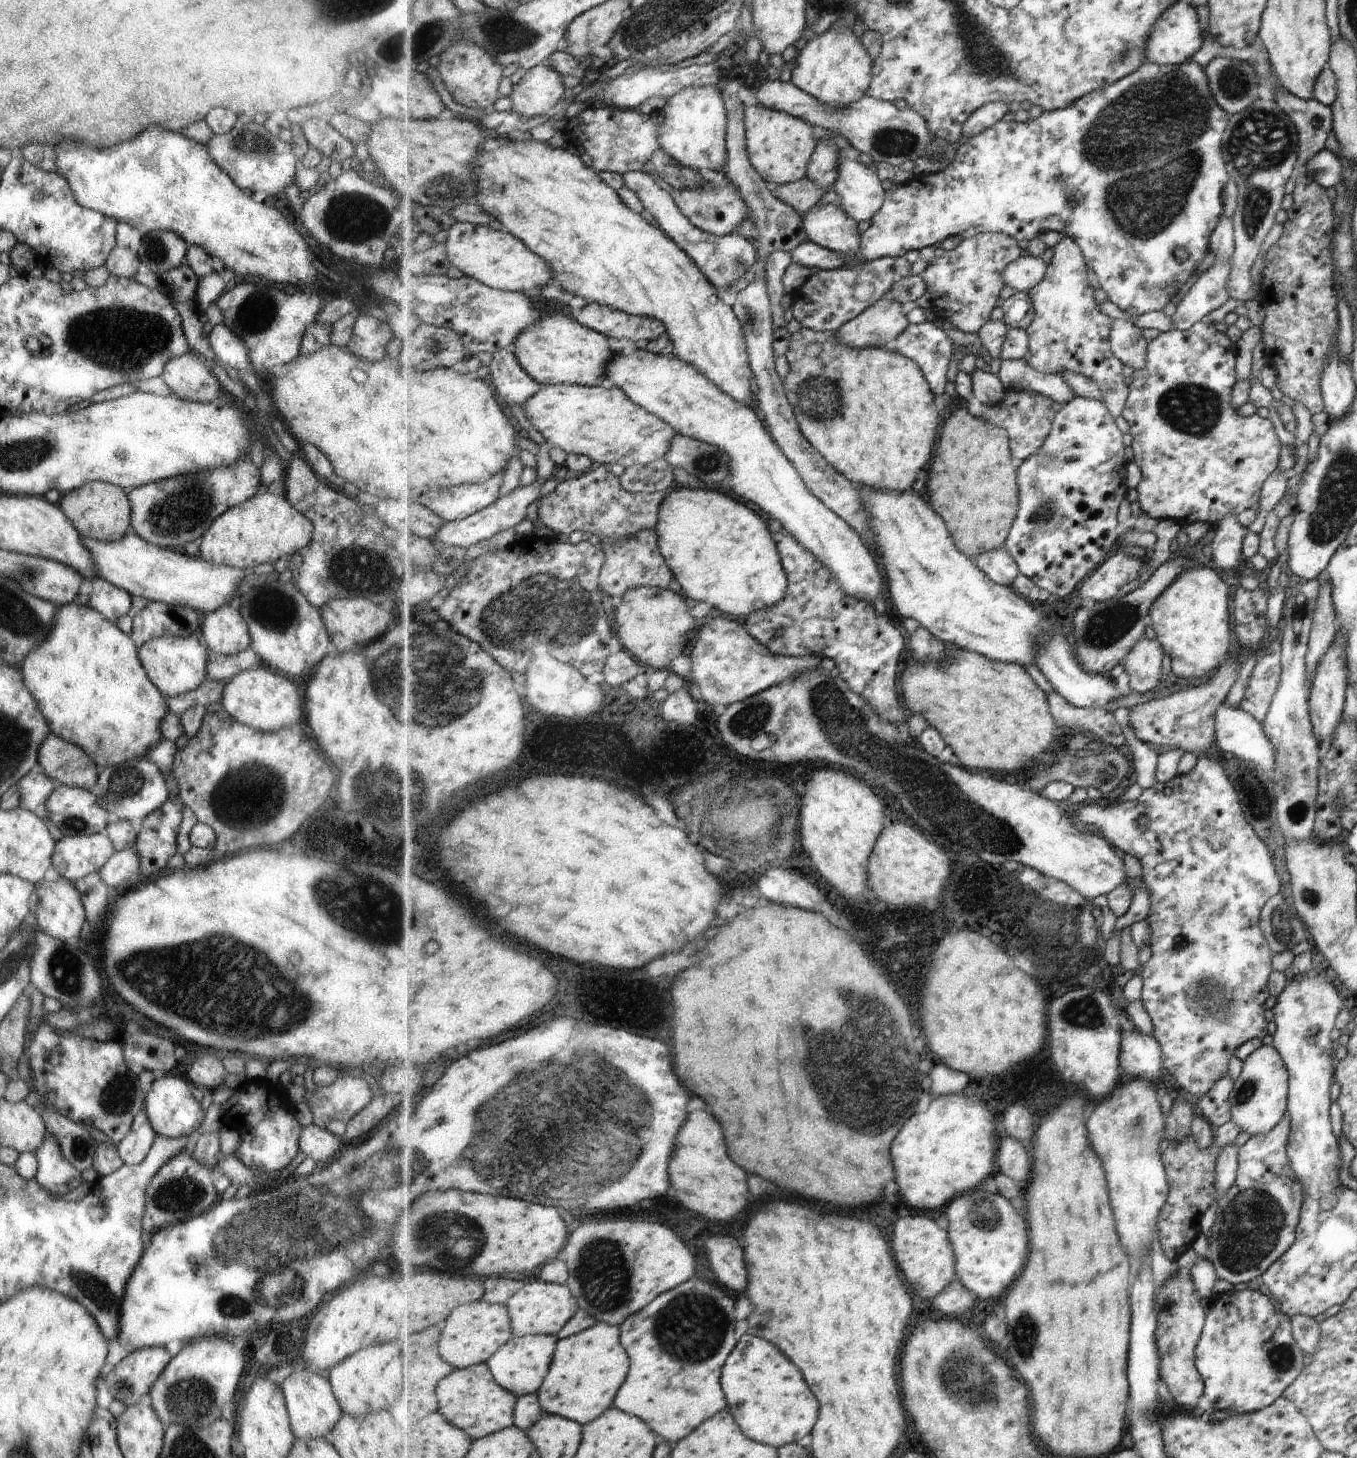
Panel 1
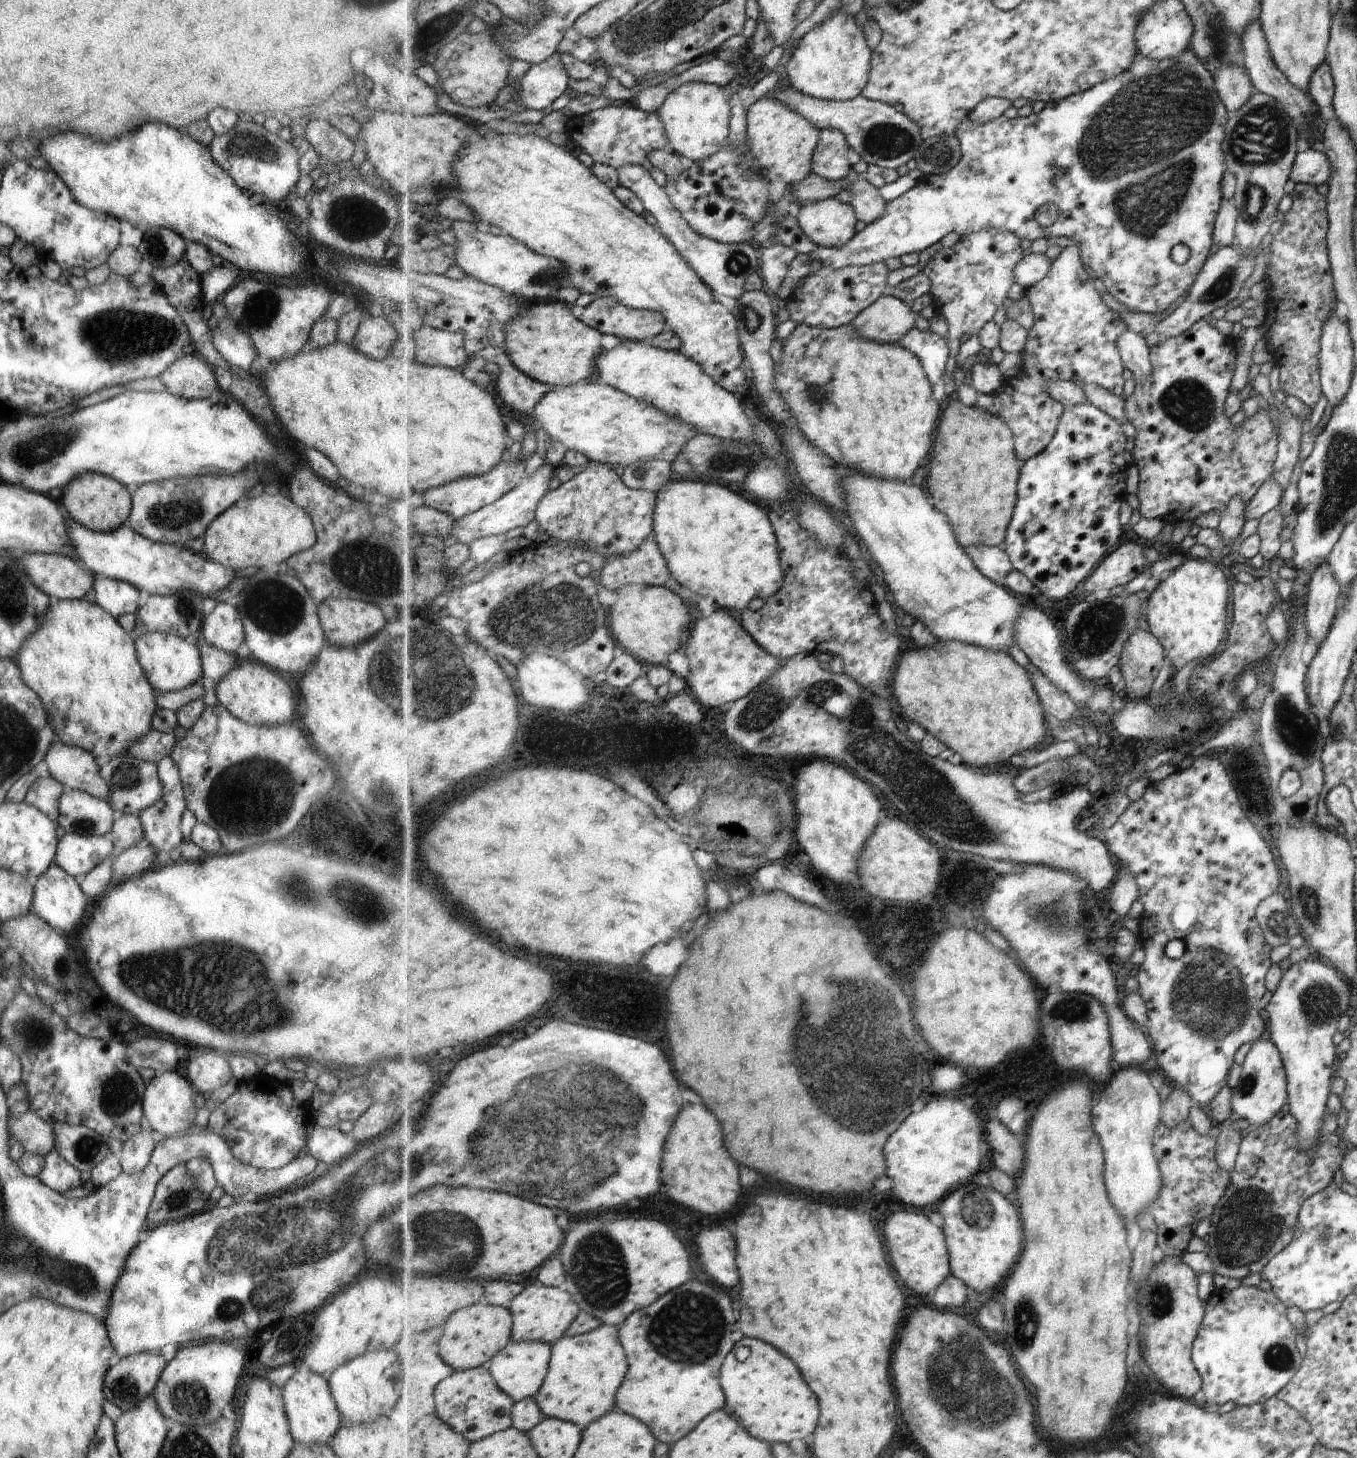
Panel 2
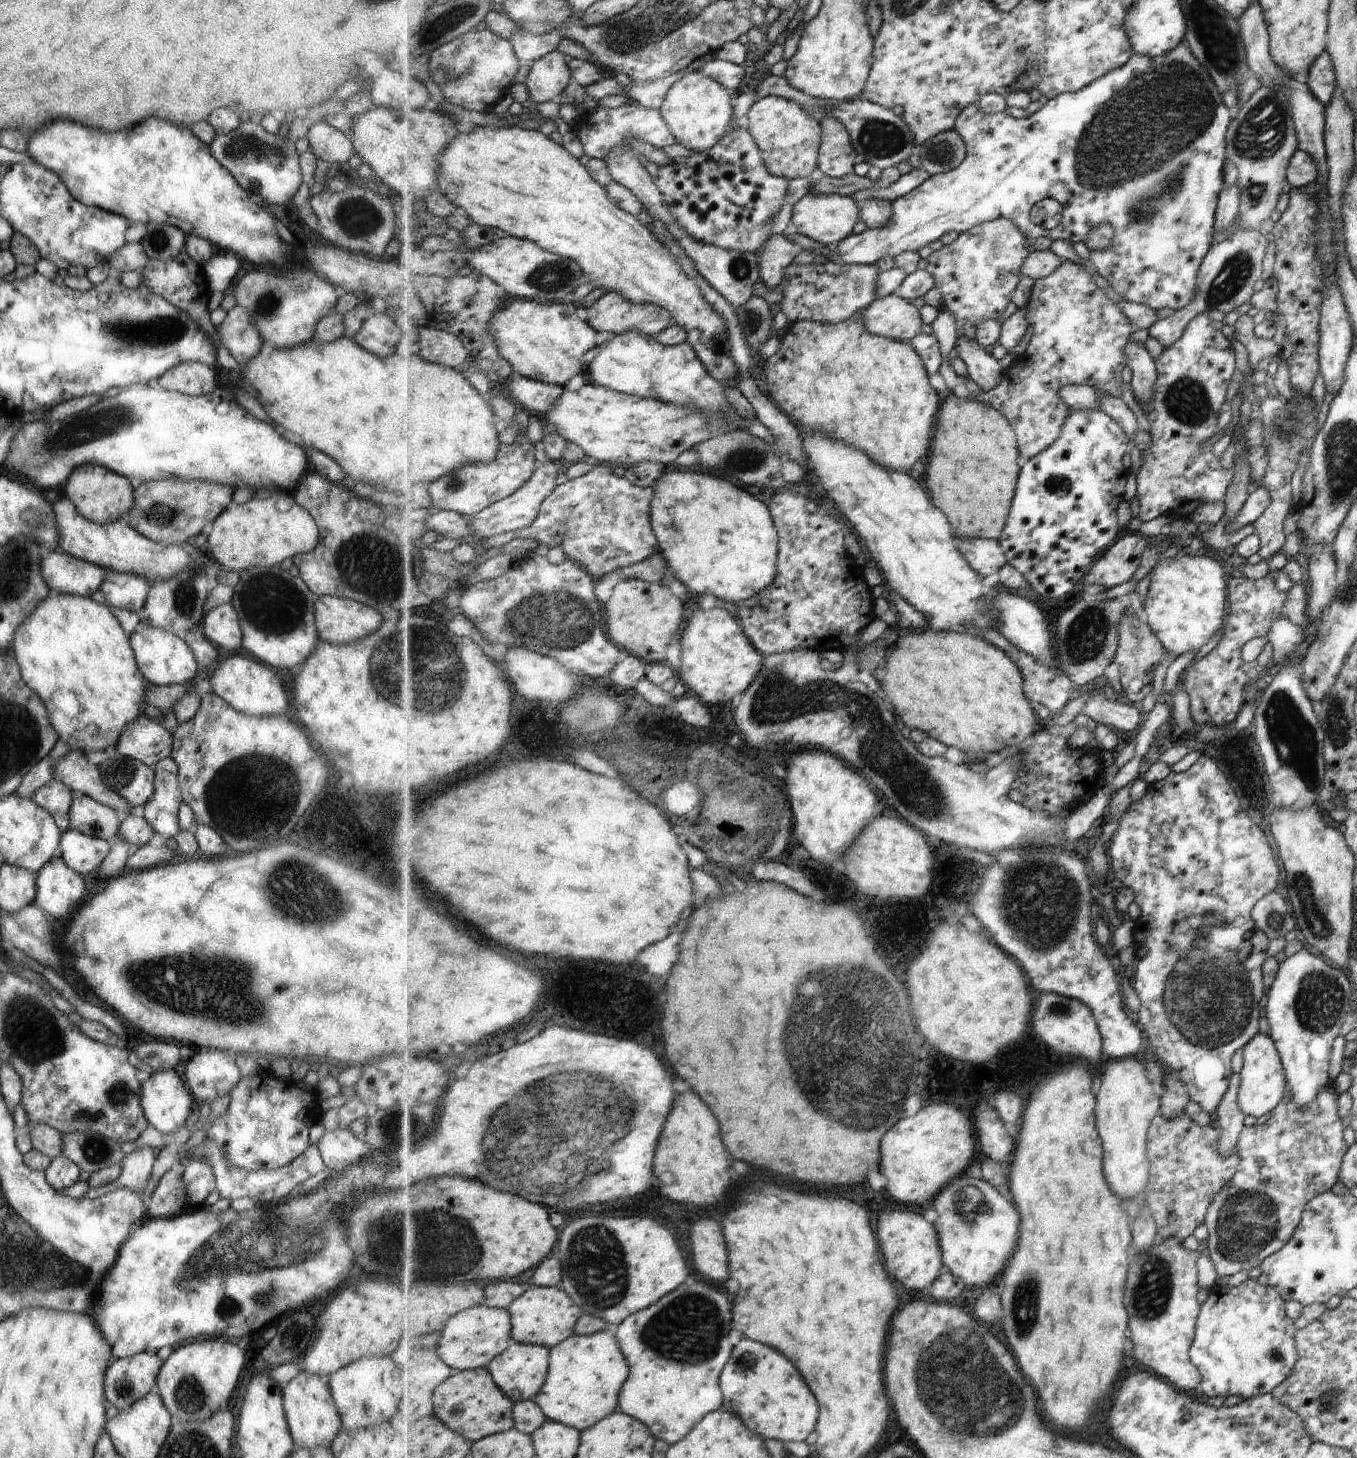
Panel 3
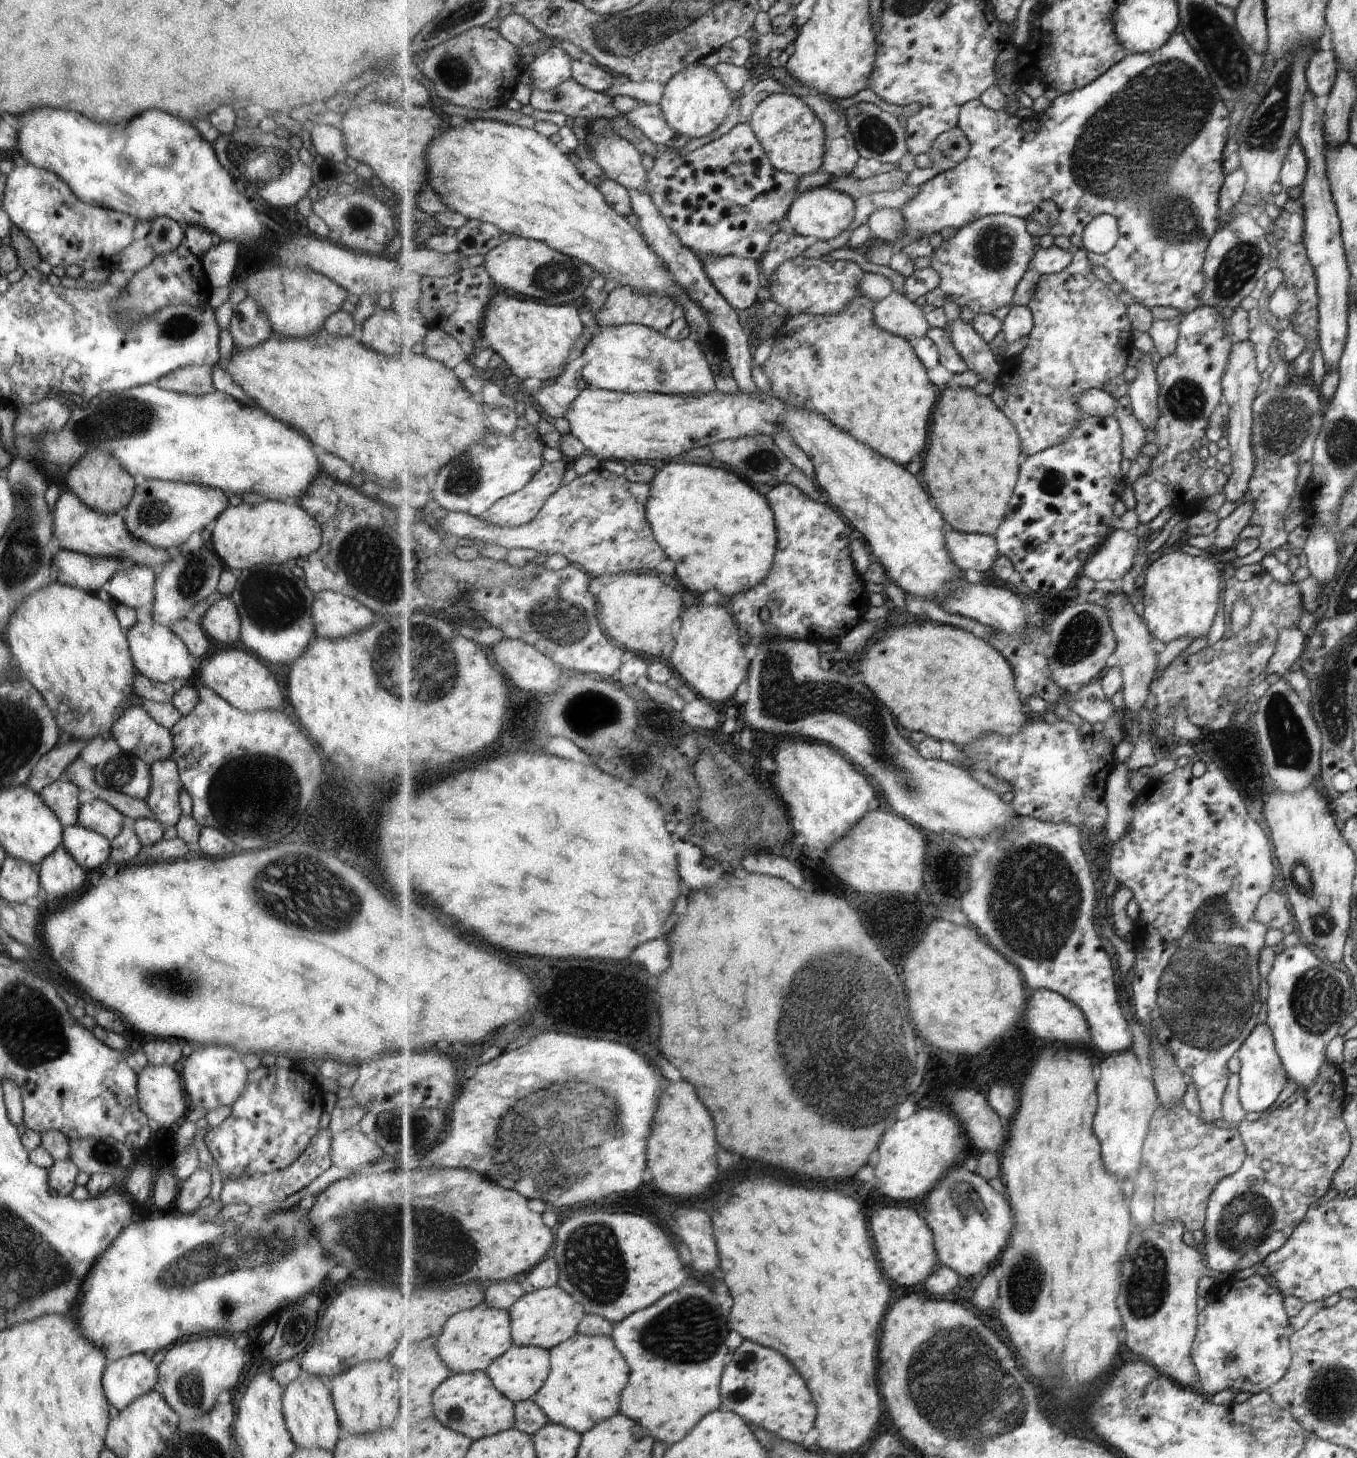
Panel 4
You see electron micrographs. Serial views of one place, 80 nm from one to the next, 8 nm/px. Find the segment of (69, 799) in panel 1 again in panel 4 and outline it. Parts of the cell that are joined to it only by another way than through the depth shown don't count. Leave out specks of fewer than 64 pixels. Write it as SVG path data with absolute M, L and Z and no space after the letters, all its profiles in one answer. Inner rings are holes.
M84 800L81 803L77 823L103 834L111 841L120 834L122 830L124 815L111 804L100 800Z

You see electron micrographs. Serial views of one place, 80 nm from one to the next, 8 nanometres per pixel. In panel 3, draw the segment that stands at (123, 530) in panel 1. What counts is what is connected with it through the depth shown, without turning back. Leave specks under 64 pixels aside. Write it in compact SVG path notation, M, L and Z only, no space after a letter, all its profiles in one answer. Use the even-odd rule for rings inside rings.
M81 464L68 475L67 480L64 492L85 519L106 524L124 516L132 504L134 486L130 480L102 465Z

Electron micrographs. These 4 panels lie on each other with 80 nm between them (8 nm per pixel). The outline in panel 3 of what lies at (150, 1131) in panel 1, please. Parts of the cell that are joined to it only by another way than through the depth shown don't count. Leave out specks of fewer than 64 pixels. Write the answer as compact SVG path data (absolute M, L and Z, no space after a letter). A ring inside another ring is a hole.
M143 1145L129 1154L125 1154L121 1161L121 1174L115 1181L99 1187L90 1187L86 1197L95 1199L112 1189L128 1187L135 1191L141 1191L150 1178L155 1161L156 1149L149 1145Z

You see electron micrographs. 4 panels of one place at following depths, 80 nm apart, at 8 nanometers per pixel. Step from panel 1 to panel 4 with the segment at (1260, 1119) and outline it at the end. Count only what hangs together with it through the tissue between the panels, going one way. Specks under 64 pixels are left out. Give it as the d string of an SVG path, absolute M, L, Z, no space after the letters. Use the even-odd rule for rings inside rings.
M1258 1023L1249 1034L1249 1038L1236 1051L1235 1056L1240 1060L1239 1101L1242 1108L1247 1113L1266 1111L1276 1102L1278 1094L1282 1092L1288 1082L1286 1069L1276 1052L1269 1026L1266 1023Z

